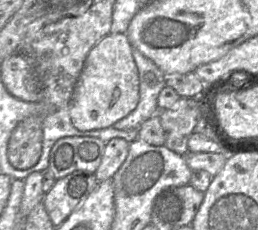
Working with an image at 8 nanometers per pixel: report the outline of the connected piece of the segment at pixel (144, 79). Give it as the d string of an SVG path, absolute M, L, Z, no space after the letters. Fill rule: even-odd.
M132 49L133 58L139 75L139 103L125 118L114 123L117 130L139 129L142 123L158 111L158 96L166 86L166 75L156 64L139 50Z

